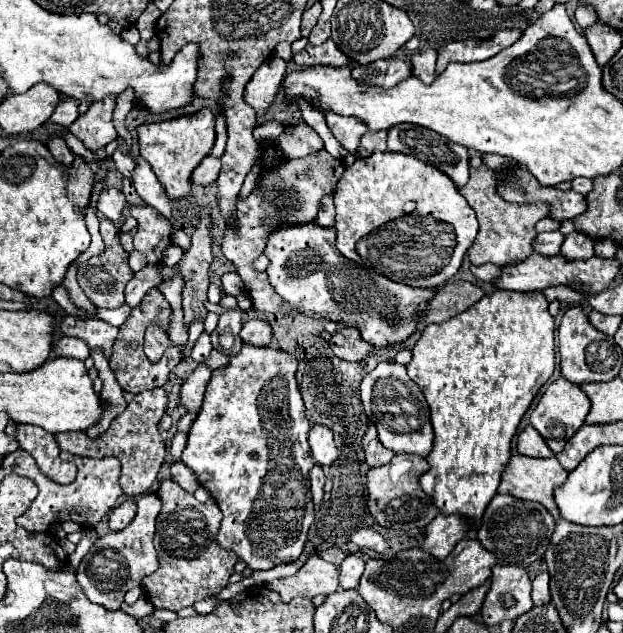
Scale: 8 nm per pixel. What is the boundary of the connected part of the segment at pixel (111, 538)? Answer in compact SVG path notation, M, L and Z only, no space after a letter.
M154 493L138 497L138 513L134 521L126 529L118 533L110 531L94 541L94 545L90 547L88 555L84 555L76 571L78 583L82 585L84 593L88 593L88 599L92 603L98 603L108 611L120 609L126 591L140 587L140 581L158 569L158 557L154 549L154 523L158 513L160 499L156 499Z

